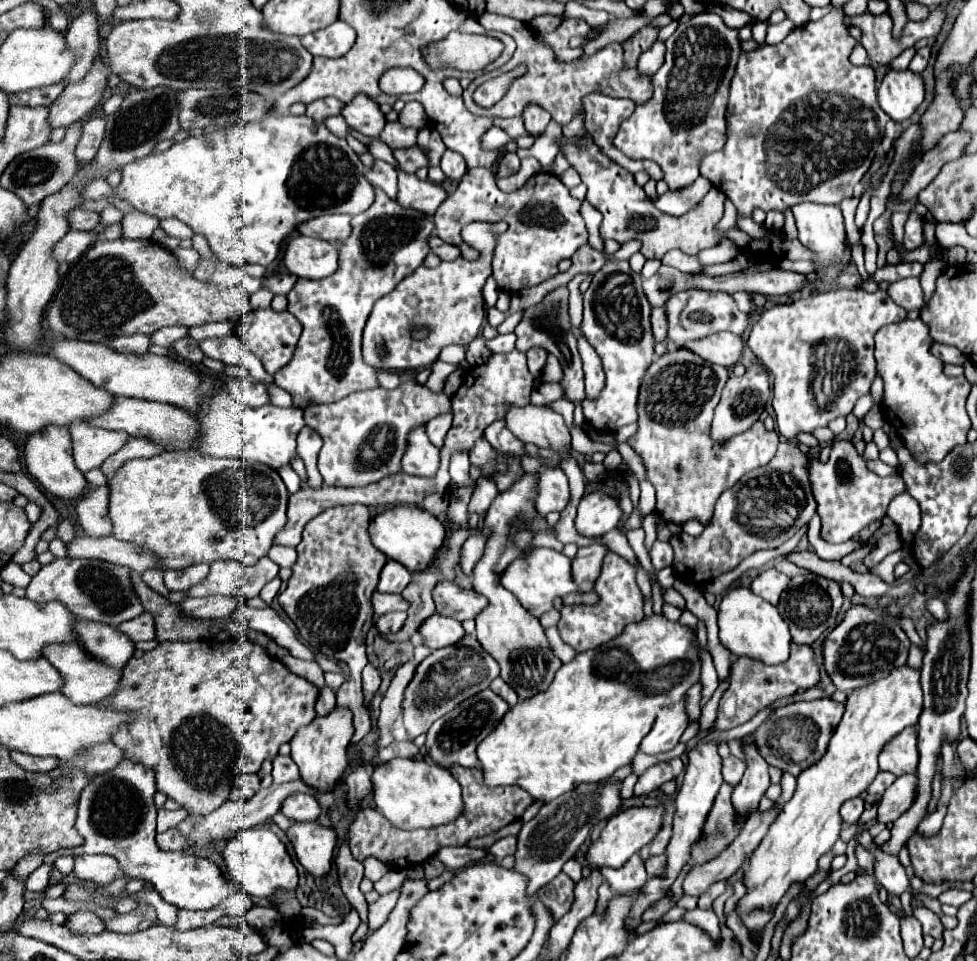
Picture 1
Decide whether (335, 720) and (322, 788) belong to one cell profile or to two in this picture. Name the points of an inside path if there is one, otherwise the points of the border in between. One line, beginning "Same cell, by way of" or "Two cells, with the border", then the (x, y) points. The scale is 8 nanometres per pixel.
Same cell, by way of (336, 739)

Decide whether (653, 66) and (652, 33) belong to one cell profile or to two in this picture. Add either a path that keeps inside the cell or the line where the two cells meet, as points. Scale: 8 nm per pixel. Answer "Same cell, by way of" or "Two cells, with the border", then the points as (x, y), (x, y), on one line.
Two cells, with the border (636, 69), (637, 62), (638, 59), (641, 57), (641, 54), (643, 54), (643, 52), (646, 52), (649, 48), (651, 48), (651, 46), (658, 39)

